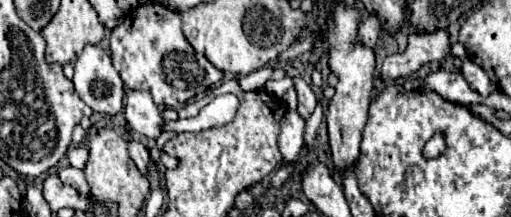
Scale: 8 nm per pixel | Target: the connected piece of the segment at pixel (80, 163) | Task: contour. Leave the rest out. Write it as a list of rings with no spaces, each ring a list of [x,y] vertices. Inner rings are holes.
[[[70,145],[68,149],[68,161],[72,167],[84,169],[84,163],[88,159],[88,147],[86,145]]]

